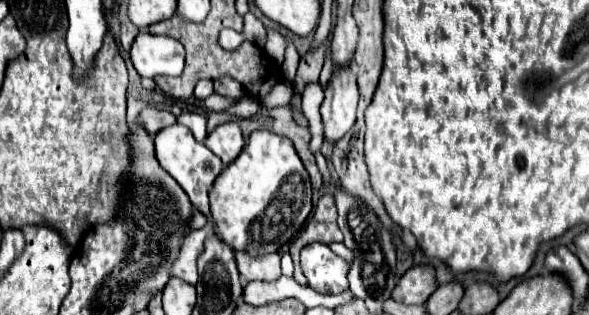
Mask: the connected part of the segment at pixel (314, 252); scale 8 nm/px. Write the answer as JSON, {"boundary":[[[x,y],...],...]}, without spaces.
{"boundary":[[[311,243],[301,251],[301,269],[309,279],[309,287],[319,293],[341,293],[347,285],[349,261],[341,259],[325,243]]]}

